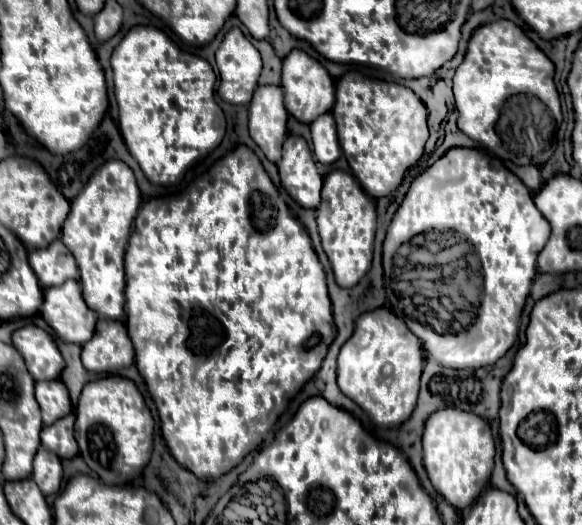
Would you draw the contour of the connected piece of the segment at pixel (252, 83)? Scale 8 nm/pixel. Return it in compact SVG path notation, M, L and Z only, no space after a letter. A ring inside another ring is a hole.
M232 28L226 32L222 46L216 52L216 66L218 66L218 96L228 104L248 104L252 100L252 94L258 86L258 76L262 70L262 58L260 52L250 44L250 40L238 30Z

